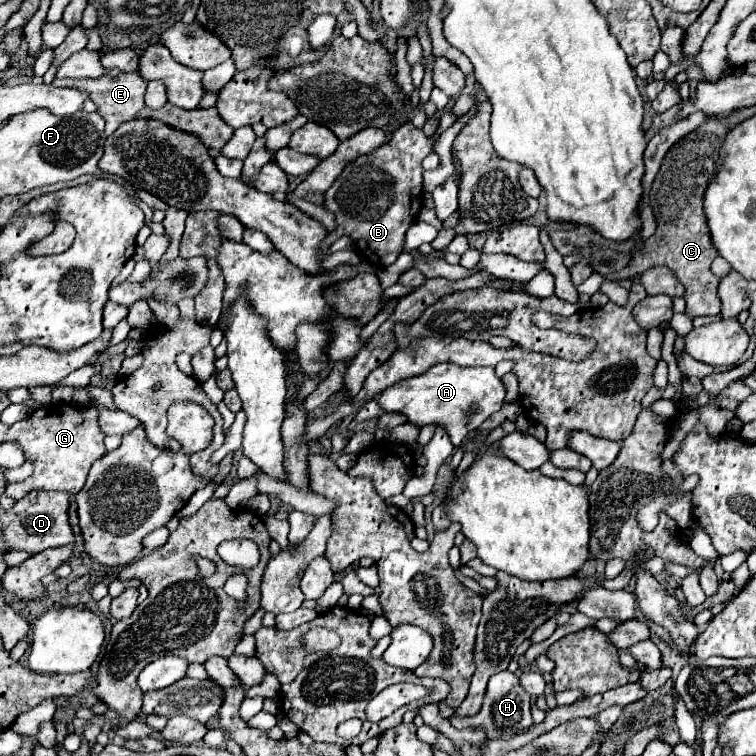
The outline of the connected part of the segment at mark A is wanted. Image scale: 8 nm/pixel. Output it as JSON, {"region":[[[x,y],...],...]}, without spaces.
{"region":[[[444,362],[434,364],[426,372],[412,378],[404,378],[394,386],[382,390],[376,396],[376,402],[384,412],[404,414],[406,420],[418,428],[426,424],[442,426],[448,436],[452,436],[452,444],[458,448],[460,442],[468,436],[468,432],[476,430],[490,414],[502,408],[504,396],[504,384],[494,374],[494,368],[474,368]]]}

